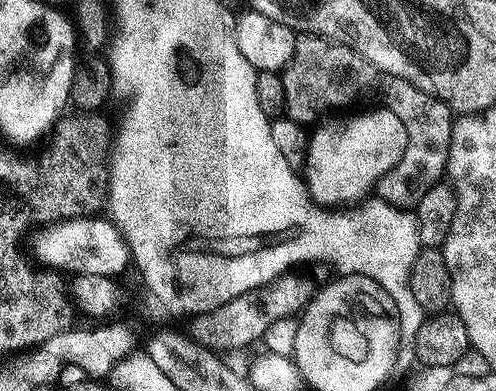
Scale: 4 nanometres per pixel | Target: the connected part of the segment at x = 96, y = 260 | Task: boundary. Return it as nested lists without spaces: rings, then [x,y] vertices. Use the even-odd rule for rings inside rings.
[[[94,216],[66,217],[56,223],[38,228],[41,230],[37,234],[36,232],[32,234],[32,237],[34,236],[32,256],[36,264],[50,271],[64,271],[69,275],[86,273],[120,278],[120,273],[131,265],[130,242],[117,230],[112,220],[97,220],[101,219],[96,219]]]

